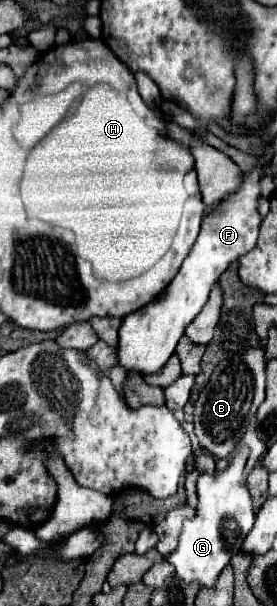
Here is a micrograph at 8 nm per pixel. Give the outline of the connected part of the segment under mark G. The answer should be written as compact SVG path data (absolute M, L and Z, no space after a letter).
M239 448L223 472L215 470L215 474L201 474L197 480L197 512L191 520L183 522L179 544L167 558L175 566L177 576L187 584L199 582L201 586L211 588L217 582L221 570L229 564L233 552L241 550L243 540L255 522L253 500L243 478L247 456L249 448Z

